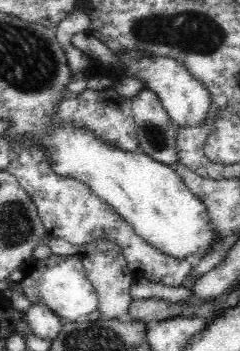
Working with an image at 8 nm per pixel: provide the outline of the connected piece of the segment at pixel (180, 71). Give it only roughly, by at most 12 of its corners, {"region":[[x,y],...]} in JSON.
{"region":[[117,55],[123,67],[91,59],[89,77],[134,77],[159,97],[171,121],[197,127],[211,94],[176,59]]}

